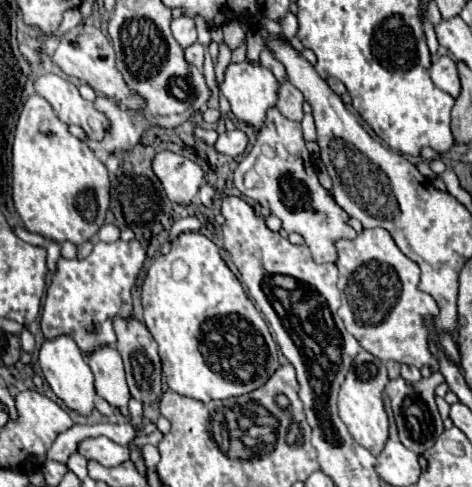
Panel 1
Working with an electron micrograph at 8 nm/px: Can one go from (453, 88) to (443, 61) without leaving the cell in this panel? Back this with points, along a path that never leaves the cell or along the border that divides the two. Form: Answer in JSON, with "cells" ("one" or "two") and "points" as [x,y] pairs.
{"cells":"one","points":[[439,77]]}

